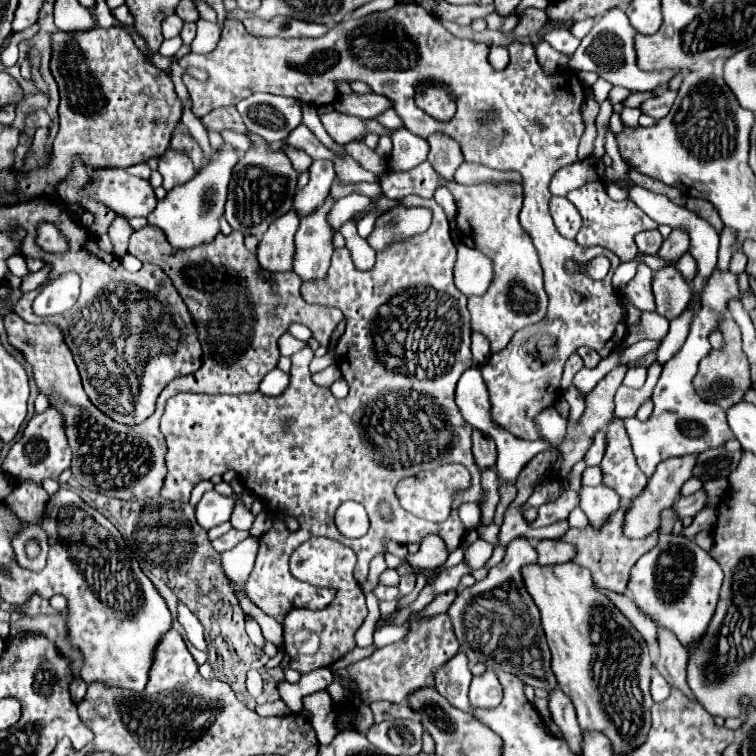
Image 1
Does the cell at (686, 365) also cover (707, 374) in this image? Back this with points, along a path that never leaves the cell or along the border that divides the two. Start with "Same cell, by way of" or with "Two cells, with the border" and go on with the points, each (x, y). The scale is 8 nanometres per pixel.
Two cells, with the border (713, 349), (699, 363), (696, 377), (693, 379), (693, 385), (695, 386), (696, 394), (701, 399), (717, 404), (725, 411)

